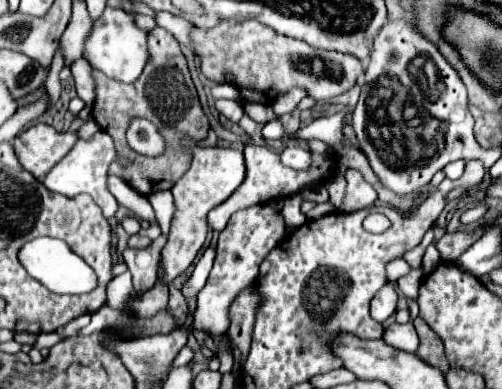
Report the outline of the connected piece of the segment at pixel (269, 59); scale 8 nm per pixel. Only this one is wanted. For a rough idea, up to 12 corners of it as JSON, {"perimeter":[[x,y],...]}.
{"perimeter":[[257,21],[193,27],[203,73],[241,101],[305,87],[327,101],[365,65]]}

